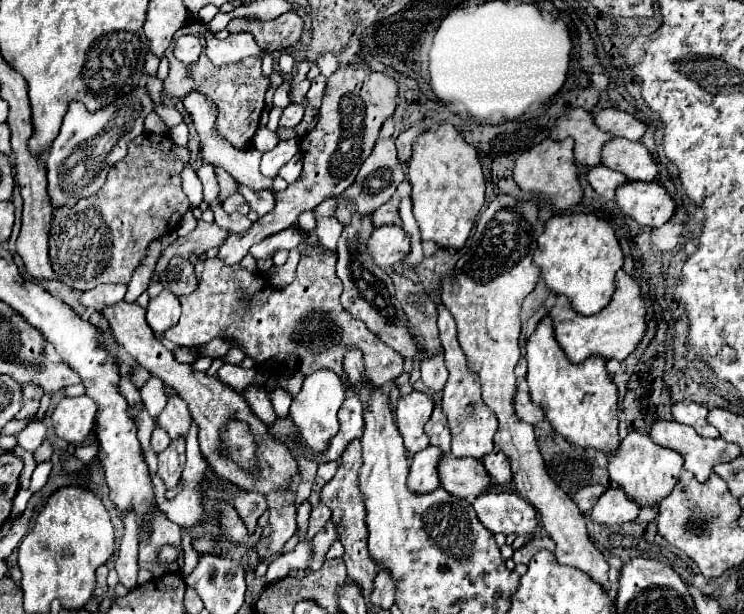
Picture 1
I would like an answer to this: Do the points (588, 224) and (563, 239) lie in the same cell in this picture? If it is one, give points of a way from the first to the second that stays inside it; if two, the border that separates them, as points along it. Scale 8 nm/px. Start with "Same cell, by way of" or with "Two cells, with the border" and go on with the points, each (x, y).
Same cell, by way of (579, 239)

